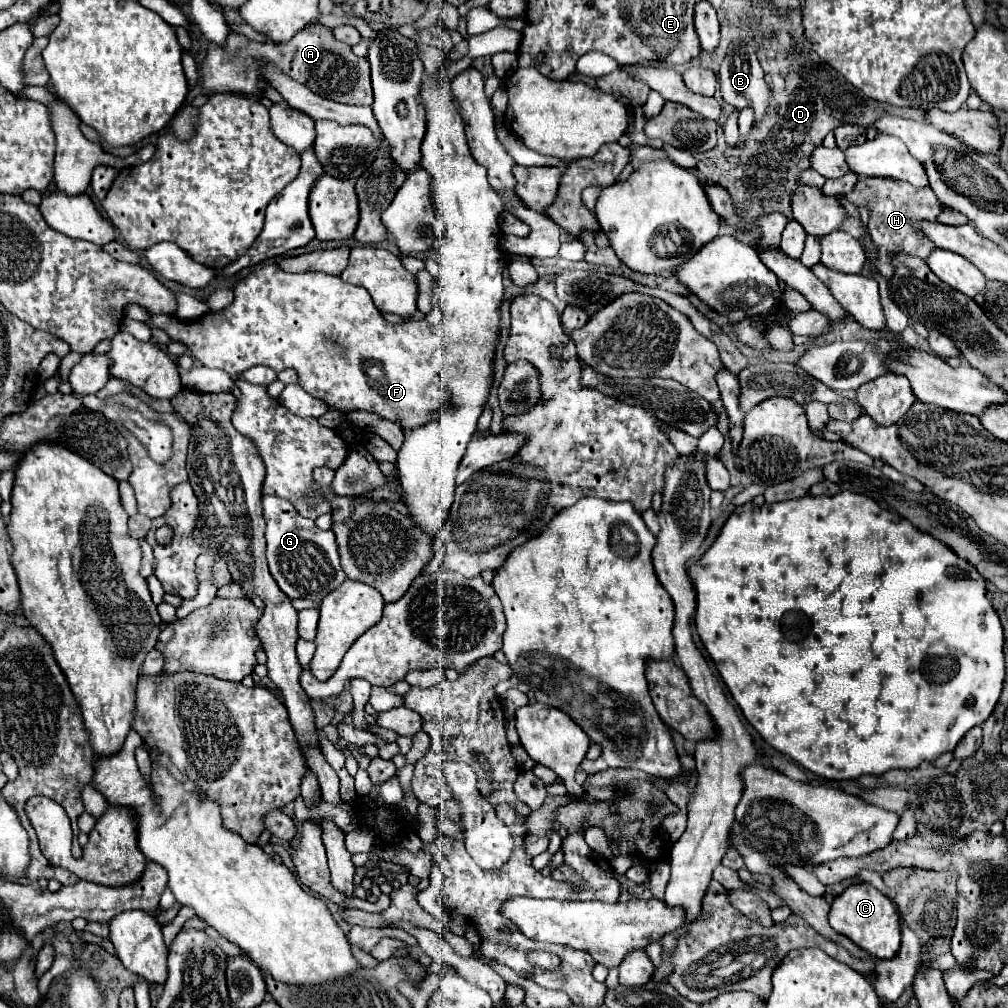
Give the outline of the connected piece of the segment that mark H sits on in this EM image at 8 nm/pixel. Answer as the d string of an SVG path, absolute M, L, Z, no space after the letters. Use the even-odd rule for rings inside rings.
M860 179L854 185L854 189L850 191L850 195L846 195L846 199L850 203L854 203L856 207L868 207L868 211L870 211L868 231L870 231L872 243L878 249L876 263L870 265L866 261L860 275L872 277L874 273L878 273L886 281L890 281L894 277L892 261L896 259L898 253L920 257L922 261L926 261L928 255L936 249L934 243L920 231L922 221L934 223L938 213L942 211L942 205L938 203L932 189L928 189L928 187L926 189L916 189L910 183L898 181L898 179Z

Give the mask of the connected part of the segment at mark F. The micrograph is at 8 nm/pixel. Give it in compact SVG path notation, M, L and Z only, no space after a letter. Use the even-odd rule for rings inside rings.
M270 263L236 285L234 303L218 313L208 311L202 319L194 323L178 321L174 315L152 315L150 327L164 329L172 339L188 345L192 355L204 367L218 367L230 377L256 367L266 365L274 371L292 367L298 373L298 383L306 393L324 401L328 409L342 413L348 411L370 411L380 419L392 421L402 427L404 433L414 427L438 419L454 409L450 389L442 379L442 309L438 297L432 291L432 311L420 321L390 323L374 307L372 297L366 289L348 285L340 277L306 271L306 273L286 273L278 265Z

